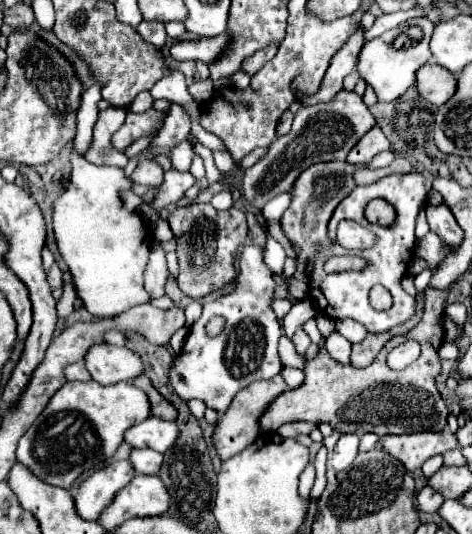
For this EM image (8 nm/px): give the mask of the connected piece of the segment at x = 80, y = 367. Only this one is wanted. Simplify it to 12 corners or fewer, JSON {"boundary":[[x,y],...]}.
{"boundary":[[71,363],[65,369],[67,381],[89,381],[85,363]]}

